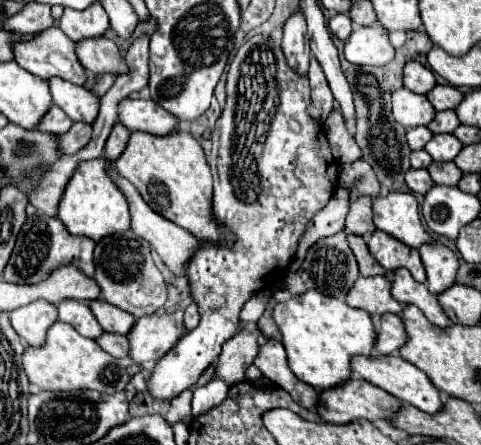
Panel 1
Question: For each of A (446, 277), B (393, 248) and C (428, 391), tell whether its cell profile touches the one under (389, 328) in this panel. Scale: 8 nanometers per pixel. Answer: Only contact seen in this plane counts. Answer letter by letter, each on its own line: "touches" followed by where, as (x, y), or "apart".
A: apart
B: apart
C: touches (385, 354)

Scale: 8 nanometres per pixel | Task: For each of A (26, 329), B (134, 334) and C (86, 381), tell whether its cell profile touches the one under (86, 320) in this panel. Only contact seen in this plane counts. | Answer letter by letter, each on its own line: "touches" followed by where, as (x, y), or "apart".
A: touches (57, 312)
B: apart
C: touches (76, 330)

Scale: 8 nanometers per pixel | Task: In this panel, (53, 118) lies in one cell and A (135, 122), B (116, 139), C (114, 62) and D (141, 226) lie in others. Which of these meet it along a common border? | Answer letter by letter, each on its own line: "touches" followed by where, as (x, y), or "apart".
A: apart
B: apart
C: apart
D: apart

